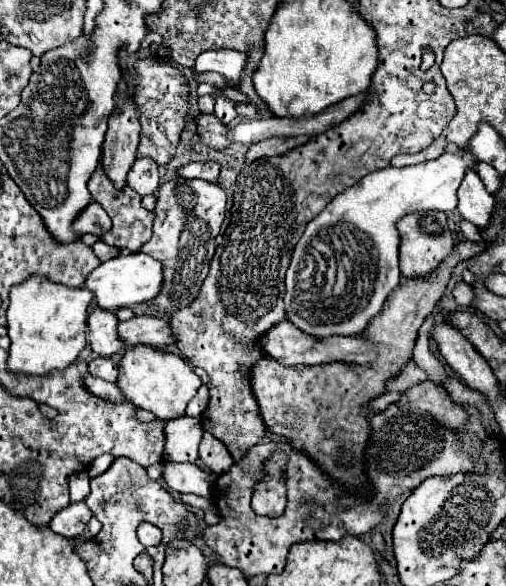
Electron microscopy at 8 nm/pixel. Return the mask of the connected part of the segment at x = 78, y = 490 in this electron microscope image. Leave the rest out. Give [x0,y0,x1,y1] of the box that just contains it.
[68,470,90,502]

